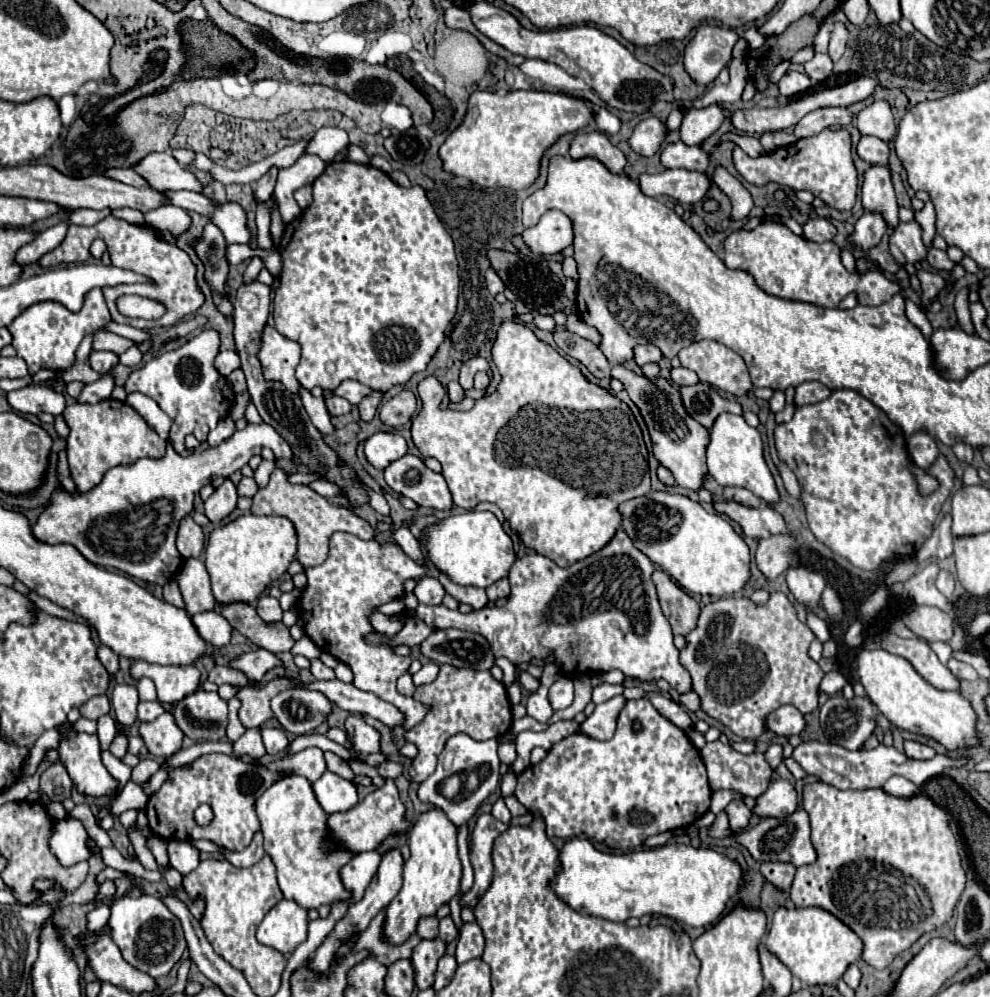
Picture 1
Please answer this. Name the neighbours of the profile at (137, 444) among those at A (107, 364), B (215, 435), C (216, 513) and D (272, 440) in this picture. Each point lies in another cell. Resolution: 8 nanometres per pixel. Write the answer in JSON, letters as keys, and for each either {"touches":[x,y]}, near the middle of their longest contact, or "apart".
{"A":"apart","B":"apart","C":"apart","D":{"touches":[122,464]}}

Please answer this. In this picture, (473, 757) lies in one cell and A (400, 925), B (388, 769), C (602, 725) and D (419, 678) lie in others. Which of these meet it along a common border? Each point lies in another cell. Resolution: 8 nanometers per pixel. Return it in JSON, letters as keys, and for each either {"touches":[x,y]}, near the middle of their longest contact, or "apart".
{"A":{"touches":[447,816]},"B":"apart","C":"apart","D":"apart"}

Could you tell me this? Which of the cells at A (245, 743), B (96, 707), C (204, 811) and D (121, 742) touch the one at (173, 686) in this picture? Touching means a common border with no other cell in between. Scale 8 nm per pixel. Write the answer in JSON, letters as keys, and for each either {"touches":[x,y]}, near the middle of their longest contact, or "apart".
{"A":"apart","B":"apart","C":"apart","D":"apart"}

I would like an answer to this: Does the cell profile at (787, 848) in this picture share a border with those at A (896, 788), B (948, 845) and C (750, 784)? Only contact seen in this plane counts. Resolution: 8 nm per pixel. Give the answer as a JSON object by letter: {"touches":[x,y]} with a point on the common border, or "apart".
{"A":"apart","B":{"touches":[810,839]},"C":"apart"}

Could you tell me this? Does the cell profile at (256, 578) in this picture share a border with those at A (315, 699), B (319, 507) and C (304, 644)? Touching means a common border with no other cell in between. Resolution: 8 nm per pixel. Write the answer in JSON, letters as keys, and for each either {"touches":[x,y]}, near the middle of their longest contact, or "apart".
{"A":"apart","B":{"touches":[286,518]},"C":"apart"}

